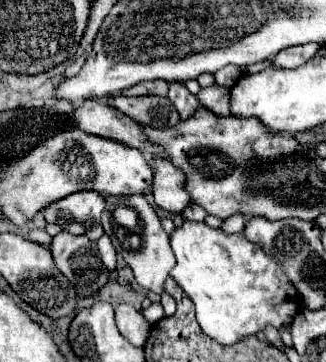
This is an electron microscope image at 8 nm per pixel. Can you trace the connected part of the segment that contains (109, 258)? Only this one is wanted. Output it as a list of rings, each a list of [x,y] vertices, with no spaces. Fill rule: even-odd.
[[[104,234],[97,241],[98,252],[105,267],[112,267],[110,271],[114,271],[117,267],[117,253],[112,245],[112,241],[108,235]]]

